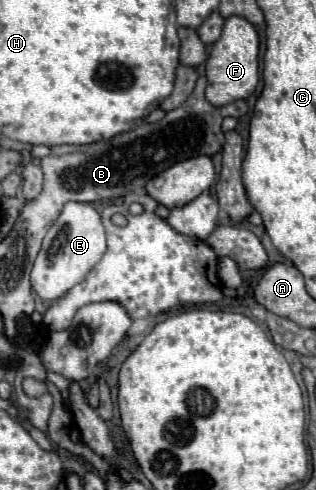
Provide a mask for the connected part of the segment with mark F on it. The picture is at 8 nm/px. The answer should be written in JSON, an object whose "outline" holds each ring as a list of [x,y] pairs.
{"outline":[[[229,16],[225,20],[223,34],[207,58],[207,82],[205,96],[213,106],[225,106],[255,92],[259,82],[259,34],[249,20],[241,16]]]}

